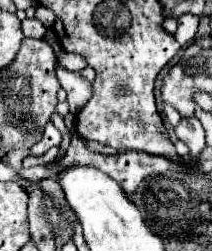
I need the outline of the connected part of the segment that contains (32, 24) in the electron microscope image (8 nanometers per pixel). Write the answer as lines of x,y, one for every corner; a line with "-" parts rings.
24,20
22,22
22,32
24,32
24,36
30,36
30,38
44,38
46,36
46,32
48,32
48,28
46,26
42,26
42,23
39,20

